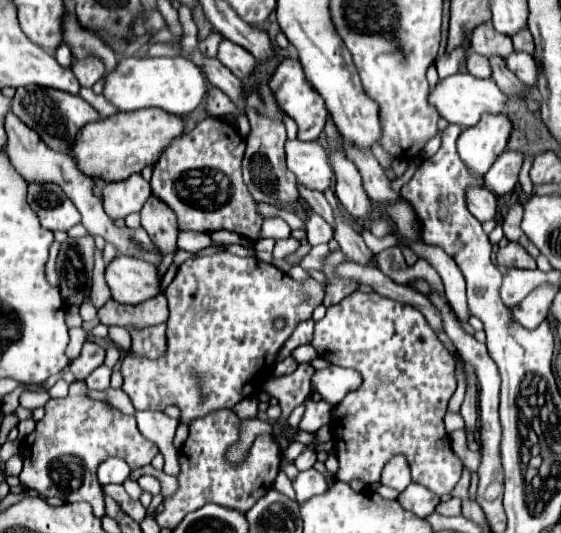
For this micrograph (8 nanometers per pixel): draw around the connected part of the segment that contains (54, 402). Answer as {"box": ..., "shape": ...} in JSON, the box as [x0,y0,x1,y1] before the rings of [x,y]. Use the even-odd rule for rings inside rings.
{"box":[21,383,159,517],"shape":[[[85,383],[71,385],[65,399],[49,399],[45,405],[45,417],[37,421],[37,427],[21,443],[23,471],[21,483],[35,489],[41,497],[59,497],[67,503],[87,501],[93,507],[95,517],[105,515],[101,499],[101,485],[97,481],[97,467],[107,457],[123,457],[131,469],[149,465],[159,453],[159,447],[145,439],[135,423],[135,417],[121,413],[117,407],[95,401],[85,395]]]}

